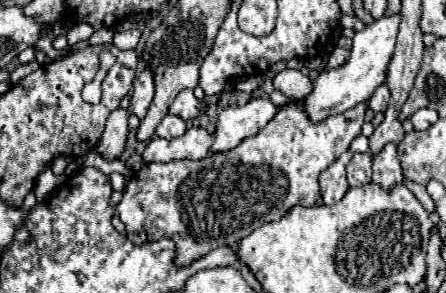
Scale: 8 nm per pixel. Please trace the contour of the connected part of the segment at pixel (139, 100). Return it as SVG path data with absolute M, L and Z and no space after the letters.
M144 70L136 80L134 80L134 94L130 98L132 104L132 114L136 114L140 120L146 116L148 106L154 98L154 74L152 70Z

